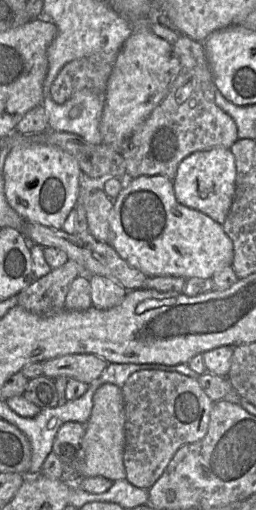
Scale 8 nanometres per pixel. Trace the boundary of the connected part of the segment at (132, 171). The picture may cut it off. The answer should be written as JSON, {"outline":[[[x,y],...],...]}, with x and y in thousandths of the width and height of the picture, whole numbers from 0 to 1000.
{"outline":[[[703,67],[672,90],[703,122],[699,143],[645,192],[484,282],[496,351],[633,343],[676,353],[703,318],[746,300],[832,288],[902,290],[934,275],[918,237],[840,202],[844,169],[797,82]]]}

